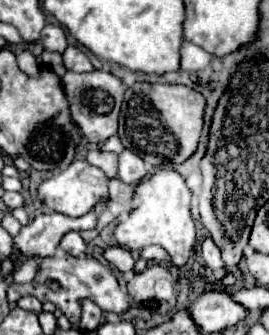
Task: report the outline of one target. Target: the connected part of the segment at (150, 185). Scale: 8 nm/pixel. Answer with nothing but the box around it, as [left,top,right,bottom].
[115,170,195,268]

